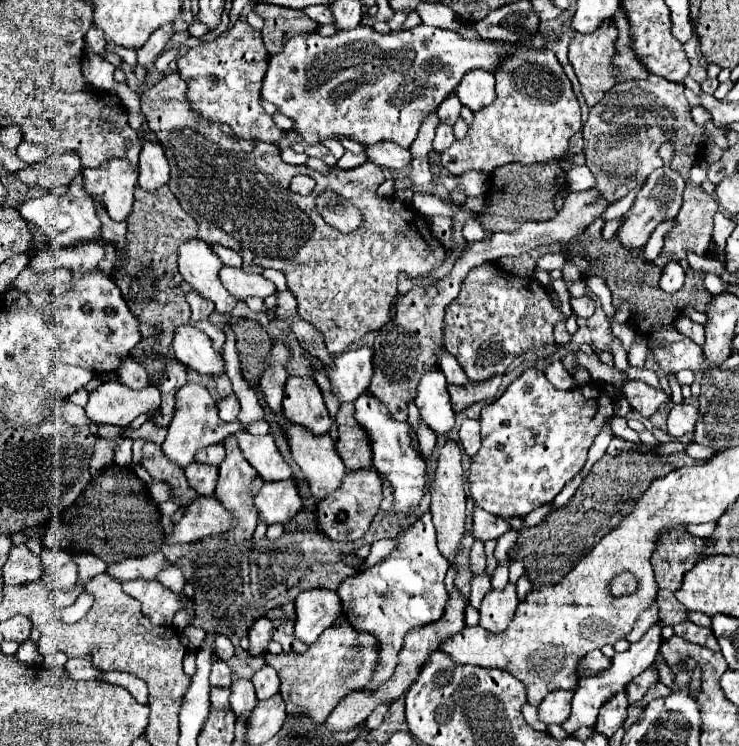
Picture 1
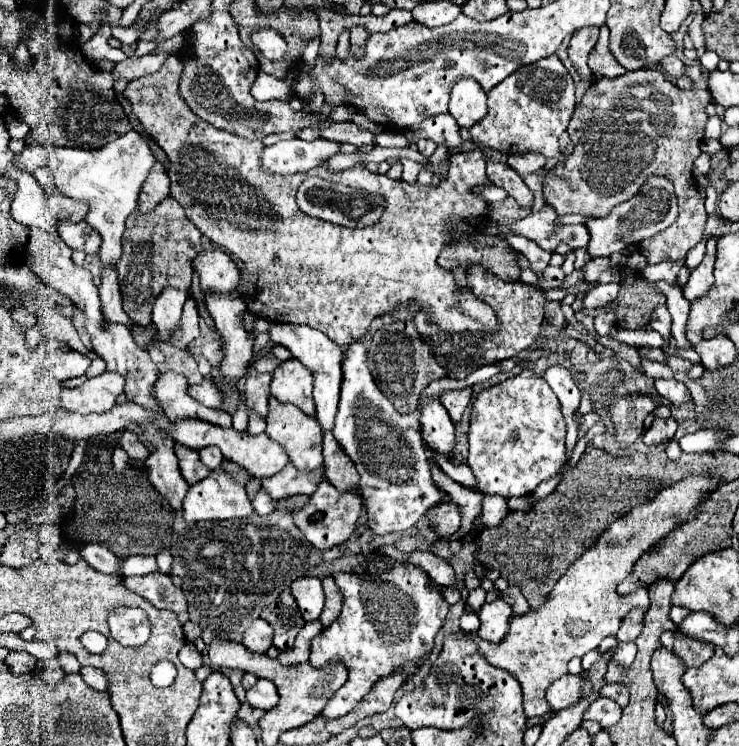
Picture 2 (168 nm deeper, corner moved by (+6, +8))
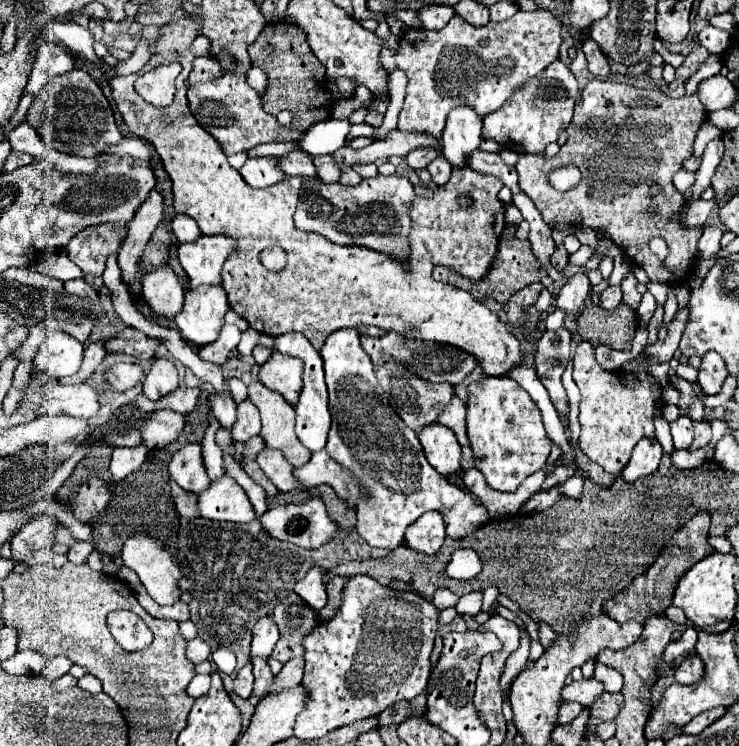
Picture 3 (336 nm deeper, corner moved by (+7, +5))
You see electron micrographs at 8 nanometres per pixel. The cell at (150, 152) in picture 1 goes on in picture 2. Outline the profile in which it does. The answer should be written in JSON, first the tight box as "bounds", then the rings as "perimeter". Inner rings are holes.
{"bounds":[139,160,169,212],"perimeter":[[[157,160],[151,172],[147,174],[147,180],[143,182],[143,188],[139,194],[139,210],[151,212],[151,208],[155,208],[155,204],[163,200],[163,196],[167,194],[169,194],[169,176],[165,172],[165,166]]]}

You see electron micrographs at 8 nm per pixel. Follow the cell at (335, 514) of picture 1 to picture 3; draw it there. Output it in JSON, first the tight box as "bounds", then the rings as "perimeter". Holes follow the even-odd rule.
{"bounds":[260,497,338,549],"perimeter":[[[314,497],[314,499],[310,499],[308,503],[302,503],[302,505],[290,503],[290,505],[272,507],[264,515],[260,515],[260,525],[272,539],[292,543],[292,545],[298,545],[298,547],[304,547],[304,549],[316,549],[316,547],[324,545],[338,531],[338,525],[332,523],[332,519],[328,517],[320,497]]]}

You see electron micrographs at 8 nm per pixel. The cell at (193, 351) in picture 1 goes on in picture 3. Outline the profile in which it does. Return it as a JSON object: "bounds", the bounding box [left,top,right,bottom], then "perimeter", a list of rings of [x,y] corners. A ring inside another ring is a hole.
{"bounds":[142,263,184,319],"perimeter":[[[162,263],[160,267],[146,271],[142,277],[142,297],[156,315],[174,319],[178,307],[182,307],[184,287],[170,265]]]}

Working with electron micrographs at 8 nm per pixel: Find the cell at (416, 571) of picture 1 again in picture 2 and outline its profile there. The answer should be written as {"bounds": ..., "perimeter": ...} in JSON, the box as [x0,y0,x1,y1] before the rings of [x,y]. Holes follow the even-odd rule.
{"bounds":[309,562,449,718],"perimeter":[[[397,562],[381,574],[335,572],[335,584],[343,594],[341,616],[311,642],[309,662],[313,666],[339,660],[349,668],[349,680],[339,688],[323,708],[325,718],[339,718],[355,708],[369,692],[371,684],[389,676],[399,666],[407,666],[415,674],[415,662],[431,652],[433,638],[443,626],[449,604],[439,590],[433,588],[429,574],[411,562]]]}

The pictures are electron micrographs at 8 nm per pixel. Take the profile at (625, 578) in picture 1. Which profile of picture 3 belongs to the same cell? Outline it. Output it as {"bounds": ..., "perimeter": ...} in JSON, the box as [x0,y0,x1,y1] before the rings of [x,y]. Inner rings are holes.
{"bounds":[602,513,712,625],"perimeter":[[[696,513],[682,529],[678,529],[672,535],[672,547],[664,547],[662,555],[658,555],[658,559],[654,561],[654,565],[650,565],[640,577],[636,577],[622,593],[614,595],[612,599],[602,603],[604,613],[614,619],[616,623],[626,623],[630,619],[638,621],[640,625],[646,623],[648,617],[652,615],[664,615],[664,611],[672,605],[672,595],[674,589],[680,581],[680,577],[698,561],[702,561],[706,555],[712,553],[712,547],[708,545],[708,521],[710,515],[708,513]]]}

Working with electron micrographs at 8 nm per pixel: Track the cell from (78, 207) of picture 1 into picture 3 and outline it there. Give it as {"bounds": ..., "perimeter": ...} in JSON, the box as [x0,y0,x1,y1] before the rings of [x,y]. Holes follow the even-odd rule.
{"bounds":[68,223,120,275],"perimeter":[[[114,223],[86,227],[68,245],[68,257],[84,271],[84,275],[102,275],[106,259],[120,249],[120,233]]]}

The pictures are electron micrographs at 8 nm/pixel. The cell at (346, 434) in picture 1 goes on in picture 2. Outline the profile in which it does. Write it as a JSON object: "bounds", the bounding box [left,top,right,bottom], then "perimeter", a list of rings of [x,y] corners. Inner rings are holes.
{"bounds":[323,430,359,492],"perimeter":[[[333,430],[323,432],[323,456],[325,456],[325,478],[335,484],[341,492],[351,490],[359,482],[359,472],[351,458],[333,436]]]}

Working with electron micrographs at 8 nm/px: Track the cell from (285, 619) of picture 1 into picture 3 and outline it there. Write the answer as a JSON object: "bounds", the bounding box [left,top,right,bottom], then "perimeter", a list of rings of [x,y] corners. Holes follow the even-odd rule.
{"bounds":[268,593,320,663],"perimeter":[[[290,593],[284,603],[268,613],[280,629],[280,639],[272,651],[272,659],[288,663],[294,657],[304,655],[302,639],[320,623],[318,613],[310,609],[300,595]]]}

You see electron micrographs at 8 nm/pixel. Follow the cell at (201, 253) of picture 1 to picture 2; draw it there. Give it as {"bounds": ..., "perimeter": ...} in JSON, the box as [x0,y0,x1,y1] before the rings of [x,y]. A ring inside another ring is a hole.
{"bounds":[205,292,253,384],"perimeter":[[[229,292],[205,294],[205,304],[223,336],[223,364],[225,382],[235,384],[245,376],[245,368],[253,358],[253,342],[243,326],[241,314],[247,310],[243,298],[233,298]]]}

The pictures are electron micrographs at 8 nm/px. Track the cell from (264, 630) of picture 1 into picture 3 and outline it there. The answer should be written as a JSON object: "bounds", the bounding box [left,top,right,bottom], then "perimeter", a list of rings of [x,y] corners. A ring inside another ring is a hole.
{"bounds":[250,617,278,657],"perimeter":[[[262,617],[254,629],[252,629],[252,647],[250,647],[250,655],[266,655],[270,657],[276,641],[278,641],[278,627],[270,617]]]}

